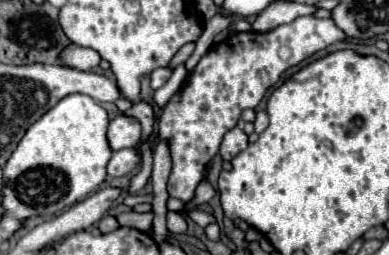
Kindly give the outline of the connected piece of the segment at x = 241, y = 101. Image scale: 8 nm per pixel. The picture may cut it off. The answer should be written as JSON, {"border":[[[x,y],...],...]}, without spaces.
{"border":[[[297,17],[267,33],[233,33],[223,43],[211,47],[189,75],[187,87],[171,97],[159,119],[159,139],[169,141],[173,157],[173,171],[167,181],[169,197],[183,203],[193,199],[195,187],[205,179],[205,165],[219,153],[223,135],[237,125],[241,111],[247,107],[255,109],[283,71],[339,39],[345,39],[345,33],[333,19]]]}

